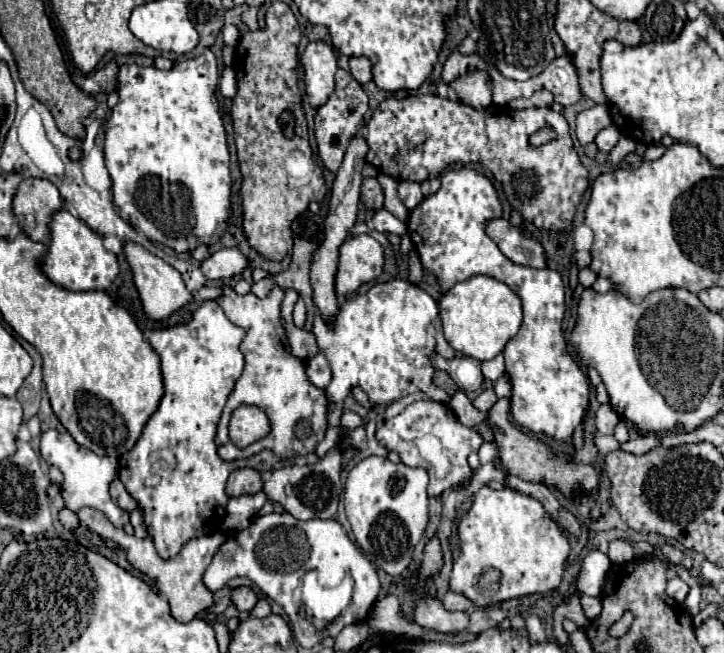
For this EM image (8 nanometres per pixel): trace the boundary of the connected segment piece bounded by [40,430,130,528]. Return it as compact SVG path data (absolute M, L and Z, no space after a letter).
M46 430L42 432L42 442L40 442L40 452L44 456L44 460L52 466L58 466L60 472L64 474L64 480L60 484L62 488L62 498L64 498L64 506L70 508L72 512L78 512L84 506L96 508L100 510L116 528L122 528L128 520L130 514L122 508L118 508L110 494L108 494L108 484L118 477L118 460L109 456L98 456L92 450L80 446L74 442L74 438L64 432L56 432L56 430Z

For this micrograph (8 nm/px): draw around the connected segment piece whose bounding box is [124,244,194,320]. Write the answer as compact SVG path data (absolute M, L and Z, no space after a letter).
M124 244L124 254L126 254L126 260L128 260L130 268L132 268L134 282L136 282L136 288L140 292L142 306L144 306L144 312L146 312L148 318L162 320L162 318L170 316L174 310L190 304L194 300L190 290L186 288L184 280L182 280L180 272L176 268L172 268L168 262L164 262L162 258L150 254L140 244Z

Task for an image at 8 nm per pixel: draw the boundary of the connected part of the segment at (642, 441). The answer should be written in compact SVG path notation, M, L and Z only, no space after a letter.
M646 434L646 436L638 436L638 438L632 438L624 444L620 444L622 450L626 452L632 452L632 454L640 454L640 452L648 452L648 448L654 448L654 446L660 446L660 442L656 440L656 436L652 434Z

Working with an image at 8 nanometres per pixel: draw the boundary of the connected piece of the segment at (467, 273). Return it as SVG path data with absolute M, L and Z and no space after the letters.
M472 168L446 170L442 174L440 190L410 210L408 234L420 254L424 270L436 274L442 292L456 282L484 274L508 284L518 294L524 320L518 334L504 348L506 374L512 380L510 412L520 426L532 432L544 432L556 440L568 440L588 408L588 378L576 360L566 354L566 342L562 336L562 318L566 310L564 282L552 268L520 266L500 252L484 232L486 220L500 216L502 206L498 192L486 176Z

